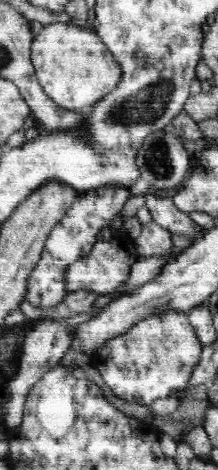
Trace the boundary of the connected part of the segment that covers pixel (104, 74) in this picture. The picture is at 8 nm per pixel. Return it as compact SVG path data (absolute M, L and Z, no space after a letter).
M50 23L33 37L31 62L46 96L58 106L80 113L101 102L121 81L122 69L94 31L75 24Z

